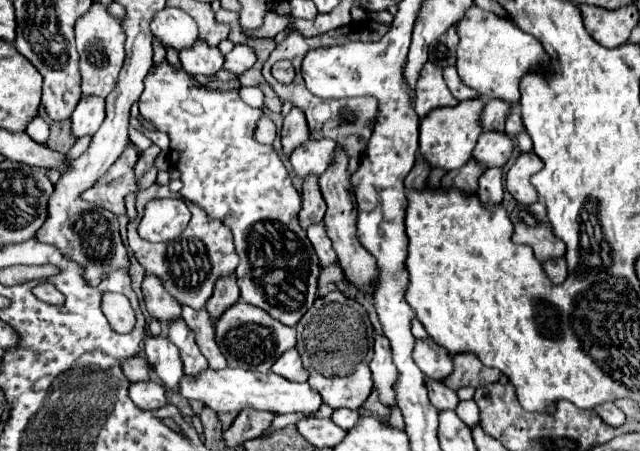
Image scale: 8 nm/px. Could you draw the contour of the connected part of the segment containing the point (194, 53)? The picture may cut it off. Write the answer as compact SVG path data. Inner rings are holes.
M196 39L192 47L180 51L180 63L190 75L214 75L222 69L224 55L220 49Z

